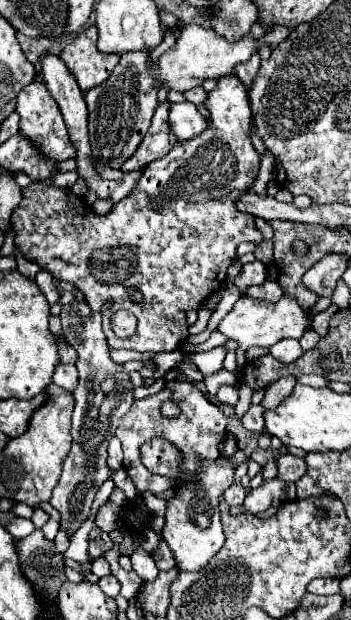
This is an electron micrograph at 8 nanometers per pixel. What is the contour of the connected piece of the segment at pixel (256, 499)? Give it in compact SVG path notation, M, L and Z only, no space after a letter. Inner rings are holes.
M279 478L269 480L269 482L261 484L259 488L251 490L247 494L247 498L243 502L243 510L245 510L245 514L265 512L275 498L279 498L279 500L293 500L295 498L295 484L283 482Z

